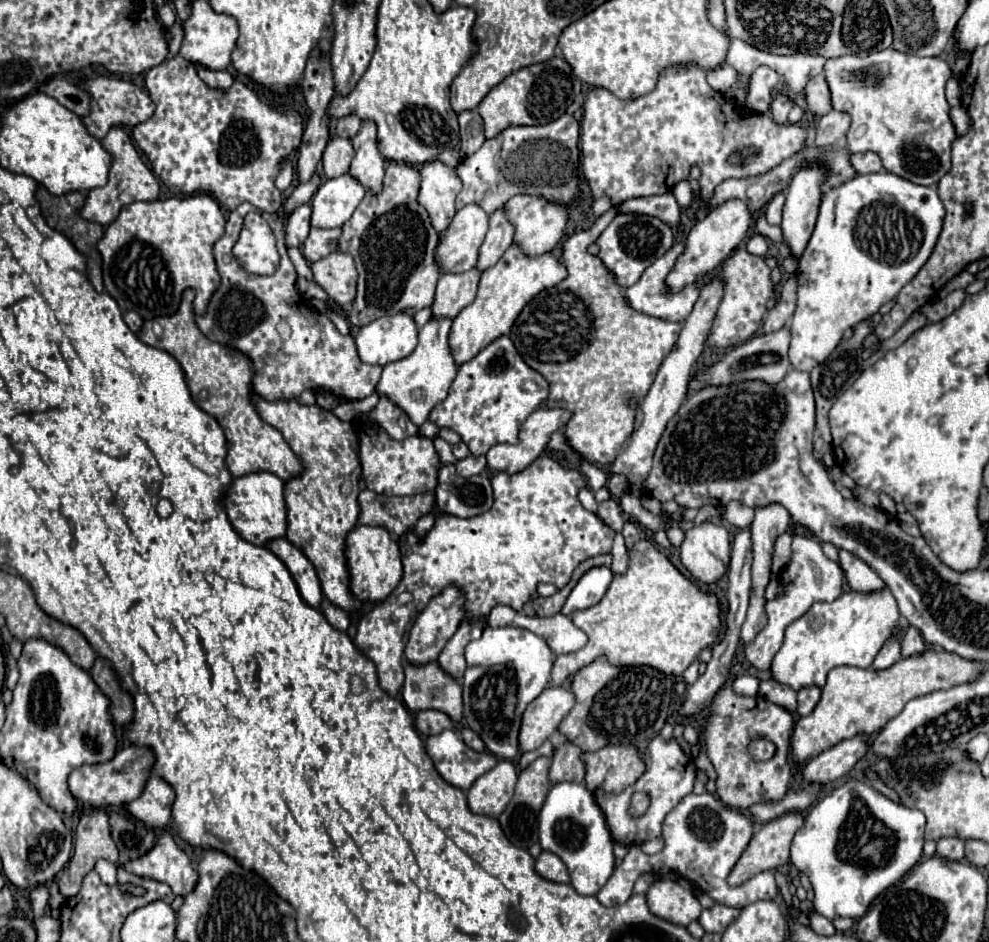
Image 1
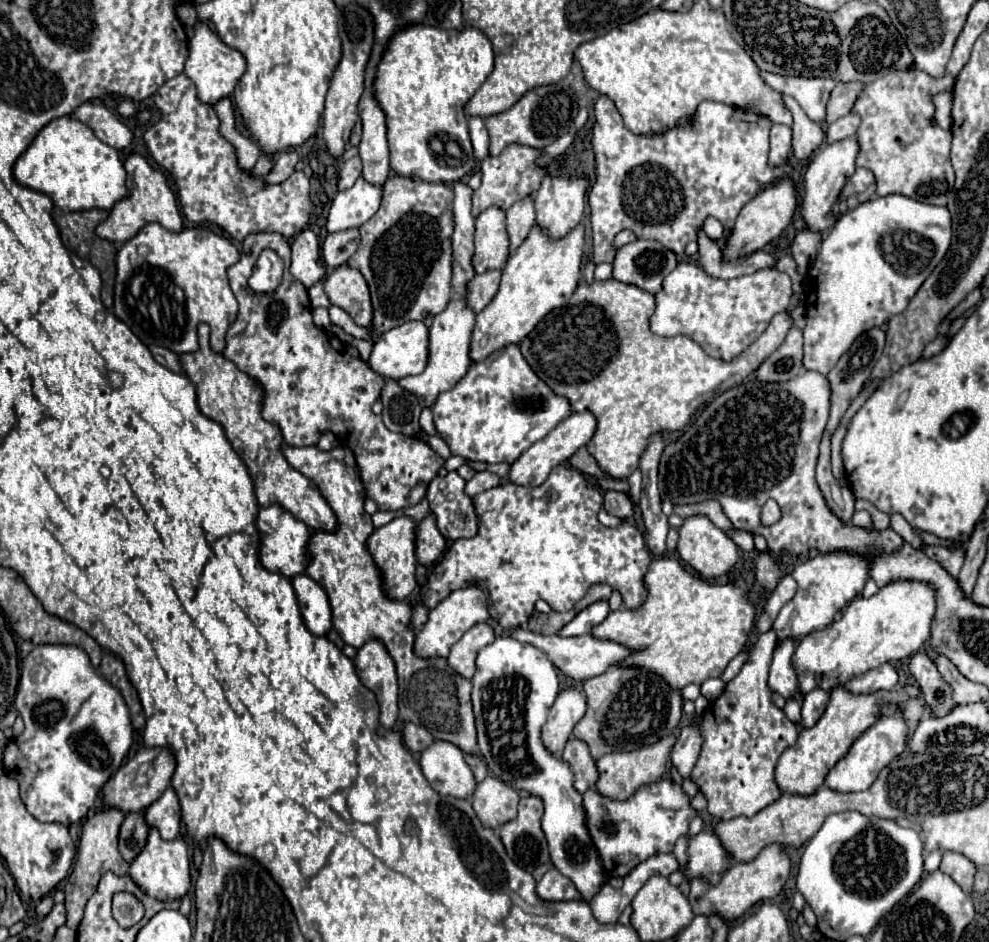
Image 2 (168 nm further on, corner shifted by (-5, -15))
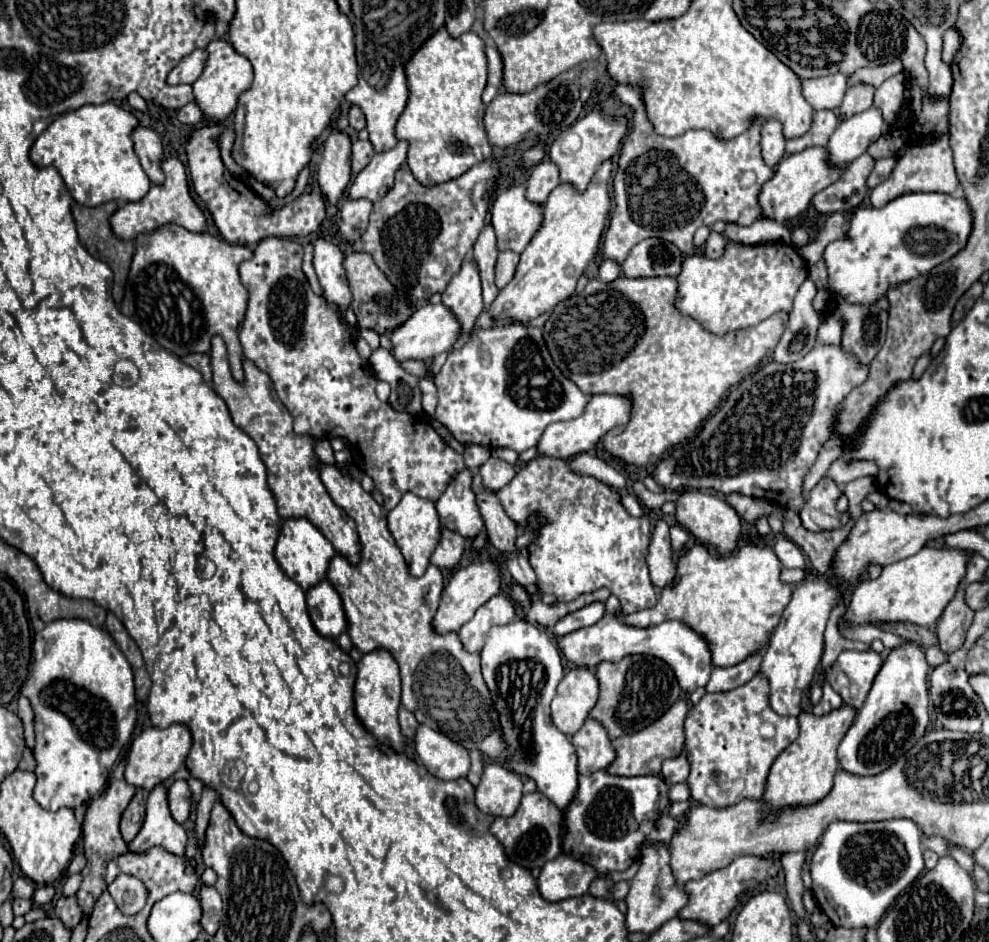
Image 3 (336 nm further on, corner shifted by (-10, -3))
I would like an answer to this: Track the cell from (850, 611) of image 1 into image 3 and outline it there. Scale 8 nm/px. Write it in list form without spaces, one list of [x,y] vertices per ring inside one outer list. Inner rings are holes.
[[[924,546],[918,554],[884,566],[876,580],[864,580],[852,594],[846,618],[852,624],[880,622],[914,622],[918,626],[932,626],[942,616],[948,602],[954,598],[958,584],[966,576],[968,550],[960,548],[930,548]]]

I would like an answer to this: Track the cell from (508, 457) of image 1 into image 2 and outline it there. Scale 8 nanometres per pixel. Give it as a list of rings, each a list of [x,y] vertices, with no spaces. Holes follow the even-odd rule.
[[[579,412],[579,414],[567,416],[567,420],[559,422],[543,440],[535,442],[531,448],[527,448],[527,452],[523,452],[523,456],[519,456],[519,460],[515,460],[511,464],[511,468],[509,468],[509,480],[513,484],[519,484],[519,486],[539,486],[539,484],[543,484],[545,478],[549,476],[549,472],[555,466],[567,462],[569,456],[577,448],[585,446],[591,440],[591,436],[595,434],[595,426],[597,426],[597,422],[595,422],[595,418],[593,418],[591,412]]]

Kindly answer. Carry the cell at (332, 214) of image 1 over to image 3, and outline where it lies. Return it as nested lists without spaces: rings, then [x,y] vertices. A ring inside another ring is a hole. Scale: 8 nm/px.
[[[400,140],[392,150],[378,152],[370,160],[370,164],[356,176],[354,184],[350,186],[350,198],[368,198],[372,202],[380,200],[394,184],[394,174],[406,160],[408,142]]]

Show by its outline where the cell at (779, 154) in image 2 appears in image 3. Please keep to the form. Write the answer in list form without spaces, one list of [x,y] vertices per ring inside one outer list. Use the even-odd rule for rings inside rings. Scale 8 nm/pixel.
[[[766,120],[762,124],[760,134],[762,134],[760,138],[762,160],[770,168],[774,168],[780,162],[780,158],[784,156],[784,146],[786,146],[786,140],[782,136],[782,124],[778,120]]]

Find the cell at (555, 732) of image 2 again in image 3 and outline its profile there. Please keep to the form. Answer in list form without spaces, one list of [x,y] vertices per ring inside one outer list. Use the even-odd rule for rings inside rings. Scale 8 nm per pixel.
[[[588,668],[570,670],[552,700],[552,720],[564,734],[574,734],[586,722],[598,700],[598,678]]]

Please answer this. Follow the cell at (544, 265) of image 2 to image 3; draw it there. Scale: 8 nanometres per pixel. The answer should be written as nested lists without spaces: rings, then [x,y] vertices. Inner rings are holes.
[[[606,160],[592,176],[588,188],[578,192],[574,184],[556,186],[544,208],[544,222],[538,234],[530,240],[522,252],[514,280],[500,290],[494,300],[490,314],[494,318],[510,316],[516,322],[528,322],[544,312],[550,312],[558,302],[572,296],[578,278],[584,274],[588,262],[596,256],[602,232],[610,214],[610,194],[608,184],[614,170],[614,162]]]

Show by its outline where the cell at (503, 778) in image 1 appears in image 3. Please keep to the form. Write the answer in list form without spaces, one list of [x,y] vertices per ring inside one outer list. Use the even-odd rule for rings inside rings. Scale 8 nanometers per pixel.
[[[488,764],[476,786],[476,806],[490,816],[512,816],[522,800],[522,780],[500,764]]]

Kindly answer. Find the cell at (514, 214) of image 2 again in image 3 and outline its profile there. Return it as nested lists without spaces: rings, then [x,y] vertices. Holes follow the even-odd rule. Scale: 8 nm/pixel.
[[[548,158],[542,160],[530,174],[528,182],[526,182],[526,196],[532,202],[546,202],[548,194],[560,184],[560,170],[556,168],[556,164],[552,164]]]

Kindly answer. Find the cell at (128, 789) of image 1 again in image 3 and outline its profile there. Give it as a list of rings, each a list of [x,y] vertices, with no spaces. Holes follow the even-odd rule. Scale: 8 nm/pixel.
[[[172,724],[168,728],[146,728],[130,746],[126,758],[126,782],[136,788],[152,790],[156,784],[170,778],[178,768],[184,766],[184,760],[192,748],[192,734],[184,724]]]

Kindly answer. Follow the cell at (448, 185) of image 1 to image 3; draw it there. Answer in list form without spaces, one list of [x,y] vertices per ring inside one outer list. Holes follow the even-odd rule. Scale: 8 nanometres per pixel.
[[[486,224],[486,228],[480,232],[476,244],[474,244],[474,258],[480,268],[480,278],[482,278],[482,290],[484,290],[484,308],[490,310],[490,304],[498,296],[498,288],[494,282],[494,266],[498,258],[498,248],[496,248],[496,236],[494,228]]]

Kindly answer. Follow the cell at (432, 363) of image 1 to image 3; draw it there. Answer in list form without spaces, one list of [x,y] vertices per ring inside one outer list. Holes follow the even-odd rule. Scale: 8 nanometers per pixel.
[[[468,256],[456,276],[448,282],[442,302],[450,306],[456,318],[462,322],[462,332],[470,332],[478,314],[484,310],[482,306],[482,286],[480,286],[480,270],[476,268],[476,260]]]

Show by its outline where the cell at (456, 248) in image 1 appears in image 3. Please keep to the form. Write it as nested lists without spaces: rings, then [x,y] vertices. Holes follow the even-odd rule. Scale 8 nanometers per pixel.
[[[516,184],[498,194],[492,202],[492,226],[498,238],[498,250],[522,252],[540,230],[544,204],[526,198],[526,186]]]

